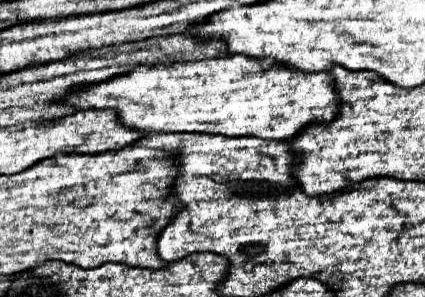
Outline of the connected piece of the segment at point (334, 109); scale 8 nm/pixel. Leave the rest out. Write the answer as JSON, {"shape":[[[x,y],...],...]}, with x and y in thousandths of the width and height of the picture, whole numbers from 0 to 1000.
{"shape":[[[546,182],[508,202],[395,215],[395,222],[320,222],[315,242],[273,256],[254,276],[212,290],[202,303],[155,323],[160,350],[184,370],[207,364],[268,364],[292,424],[358,444],[466,444],[466,451],[522,451],[522,458],[602,458],[640,471],[682,471],[734,418],[772,418],[800,370],[800,323],[786,296],[786,263],[762,249],[696,249],[696,236],[668,236],[649,209],[602,209],[602,195],[574,195]]]}

